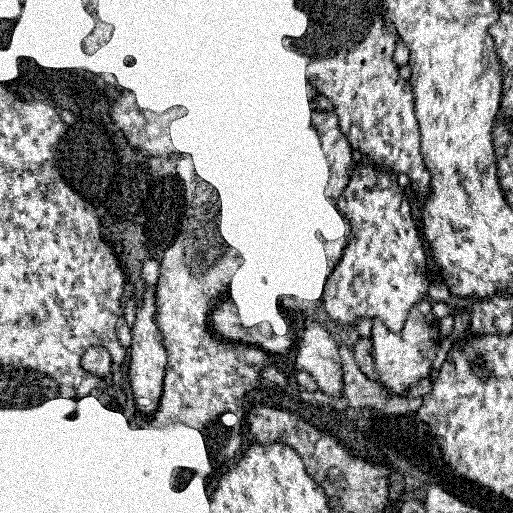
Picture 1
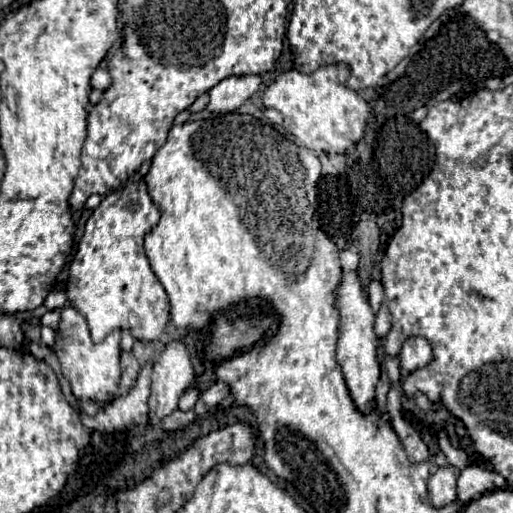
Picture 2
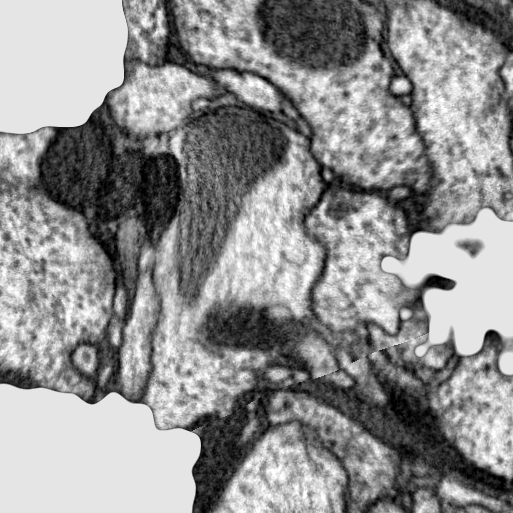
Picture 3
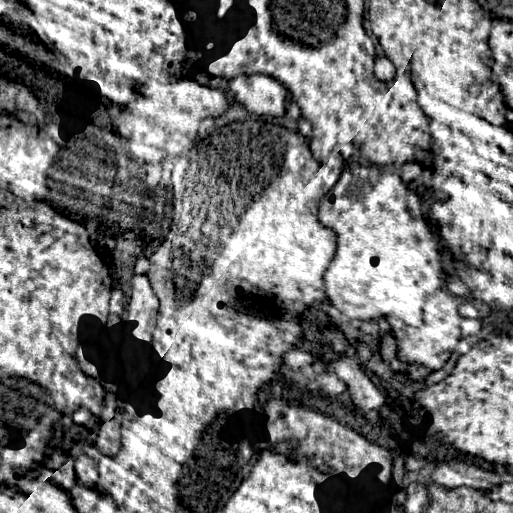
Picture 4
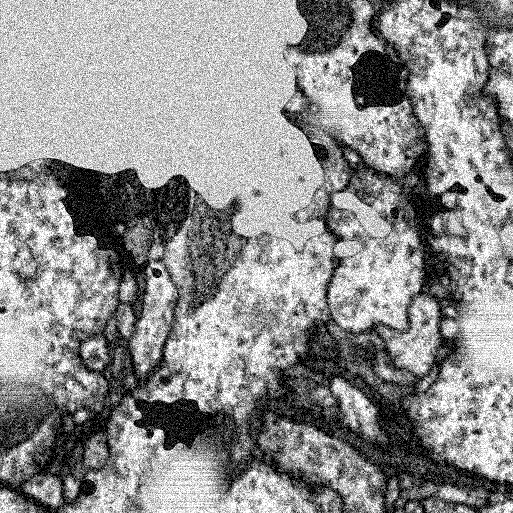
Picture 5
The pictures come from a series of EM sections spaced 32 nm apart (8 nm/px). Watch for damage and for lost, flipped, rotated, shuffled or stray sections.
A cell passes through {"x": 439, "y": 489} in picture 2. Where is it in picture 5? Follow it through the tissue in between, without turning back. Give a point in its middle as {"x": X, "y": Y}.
{"x": 71, "y": 485}

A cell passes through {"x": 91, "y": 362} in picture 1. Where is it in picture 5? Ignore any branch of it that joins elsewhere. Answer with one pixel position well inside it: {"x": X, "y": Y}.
{"x": 95, "y": 352}

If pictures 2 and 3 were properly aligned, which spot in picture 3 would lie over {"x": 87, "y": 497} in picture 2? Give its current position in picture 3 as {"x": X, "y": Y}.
{"x": 433, "y": 458}

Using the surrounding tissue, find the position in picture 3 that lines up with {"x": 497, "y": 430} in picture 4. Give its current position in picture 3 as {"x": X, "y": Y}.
{"x": 503, "y": 441}

